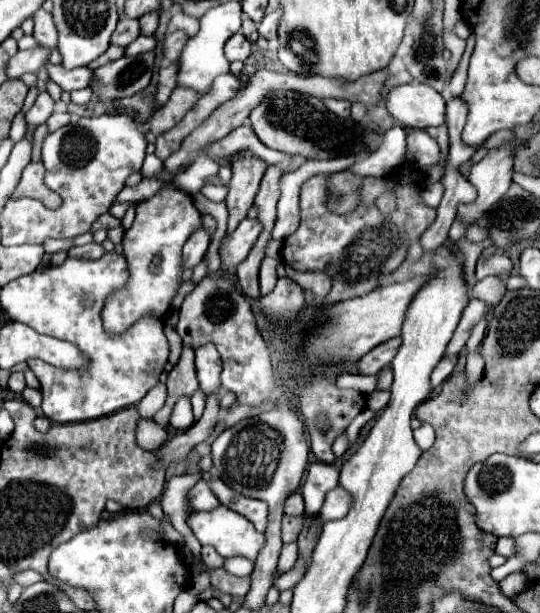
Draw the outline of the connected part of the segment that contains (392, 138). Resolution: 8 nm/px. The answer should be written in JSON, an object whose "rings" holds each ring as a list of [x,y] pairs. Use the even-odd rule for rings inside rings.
{"rings":[[[400,126],[386,130],[380,148],[363,161],[355,163],[350,170],[362,176],[386,176],[392,168],[398,168],[404,160],[402,158],[404,146],[406,146],[404,138],[406,138],[406,132]]]}

